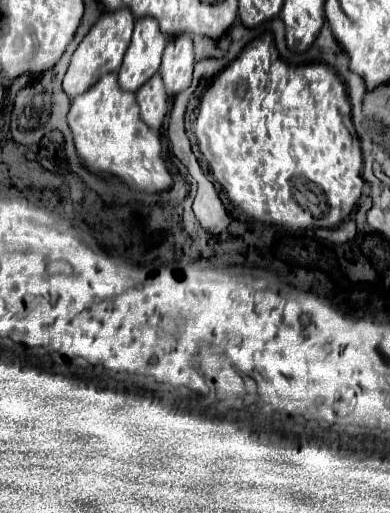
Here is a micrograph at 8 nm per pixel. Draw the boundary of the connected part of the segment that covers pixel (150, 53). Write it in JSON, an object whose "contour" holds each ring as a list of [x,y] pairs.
{"contour":[[[144,17],[136,21],[132,41],[124,53],[124,61],[118,73],[122,91],[138,91],[160,67],[162,51],[168,39],[156,27],[156,19]]]}

